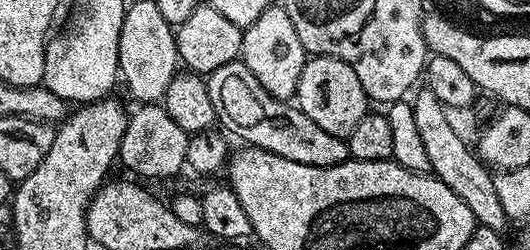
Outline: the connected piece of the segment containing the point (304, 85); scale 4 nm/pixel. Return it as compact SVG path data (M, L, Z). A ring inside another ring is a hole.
M331 56L310 57L299 76L299 88L295 95L299 109L323 132L331 132L336 138L345 138L359 120L367 113L367 99L363 92L363 84L359 84L359 76L343 64L343 60L335 60Z

